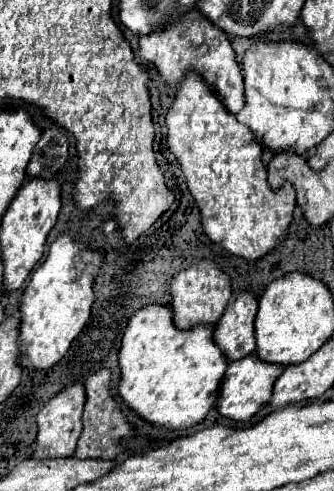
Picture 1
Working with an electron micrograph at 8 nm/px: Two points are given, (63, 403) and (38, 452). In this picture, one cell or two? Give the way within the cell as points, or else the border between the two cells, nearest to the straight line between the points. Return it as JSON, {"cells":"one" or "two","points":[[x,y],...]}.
{"cells":"one","points":[[56,420],[48,438]]}

